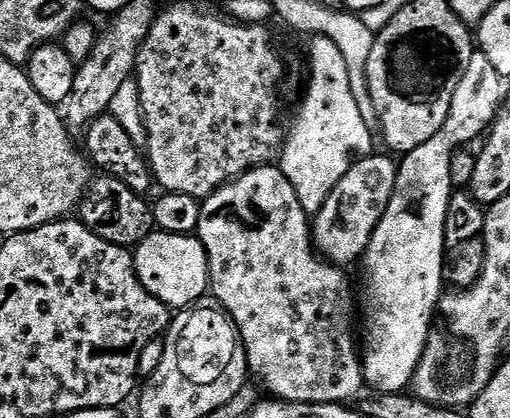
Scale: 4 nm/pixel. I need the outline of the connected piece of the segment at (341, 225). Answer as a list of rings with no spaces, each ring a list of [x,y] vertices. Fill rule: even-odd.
[[[372,155],[355,160],[340,183],[334,187],[320,212],[312,221],[312,236],[315,246],[327,260],[339,266],[357,262],[367,249],[388,203],[395,191],[398,178],[396,161],[384,155]]]

